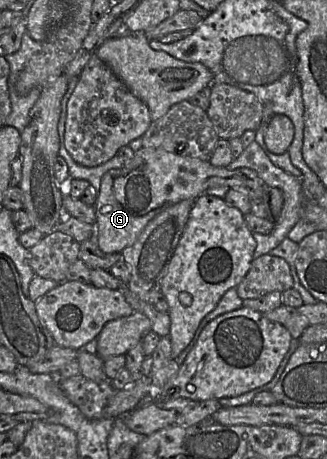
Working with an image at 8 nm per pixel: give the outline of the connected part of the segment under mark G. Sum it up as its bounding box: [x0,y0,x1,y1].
[93,147,266,253]

